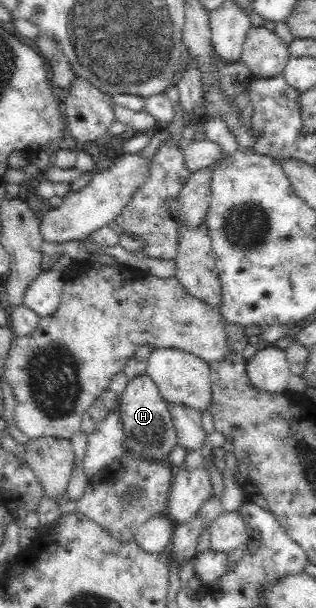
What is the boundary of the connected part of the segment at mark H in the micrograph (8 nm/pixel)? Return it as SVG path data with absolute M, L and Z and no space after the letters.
M146 372L128 380L125 391L119 397L119 415L123 424L125 449L146 460L166 462L170 452L177 446L177 432L168 403Z

